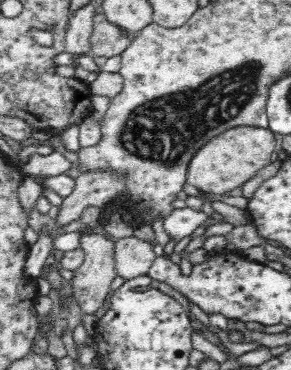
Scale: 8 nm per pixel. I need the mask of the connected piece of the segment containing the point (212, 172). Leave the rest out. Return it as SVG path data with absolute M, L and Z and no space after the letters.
M238 126L229 128L206 142L202 148L192 156L187 168L186 180L188 184L204 192L224 195L243 186L247 180L256 176L258 170L270 164L270 156L274 152L274 131L269 128L252 126Z

